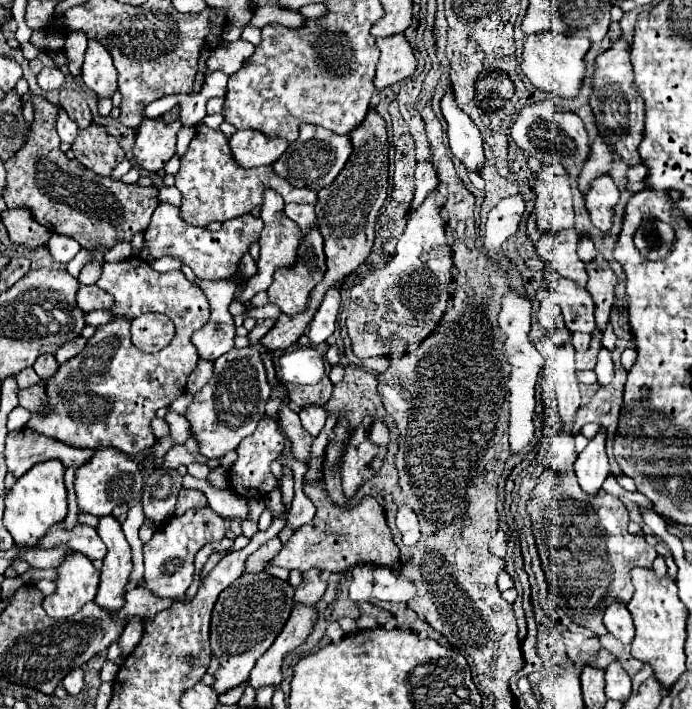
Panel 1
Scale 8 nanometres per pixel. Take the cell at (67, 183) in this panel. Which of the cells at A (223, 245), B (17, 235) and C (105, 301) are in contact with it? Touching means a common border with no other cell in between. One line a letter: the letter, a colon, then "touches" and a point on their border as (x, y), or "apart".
A: touches (151, 216)
B: touches (33, 217)
C: touches (87, 284)

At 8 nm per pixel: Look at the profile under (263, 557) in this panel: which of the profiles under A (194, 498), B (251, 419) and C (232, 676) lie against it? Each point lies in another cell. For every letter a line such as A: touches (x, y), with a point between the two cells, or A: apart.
A: apart
B: apart
C: touches (253, 573)

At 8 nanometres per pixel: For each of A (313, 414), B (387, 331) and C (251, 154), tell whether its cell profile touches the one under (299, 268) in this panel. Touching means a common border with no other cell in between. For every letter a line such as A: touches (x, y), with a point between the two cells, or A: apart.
A: apart
B: apart
C: apart

